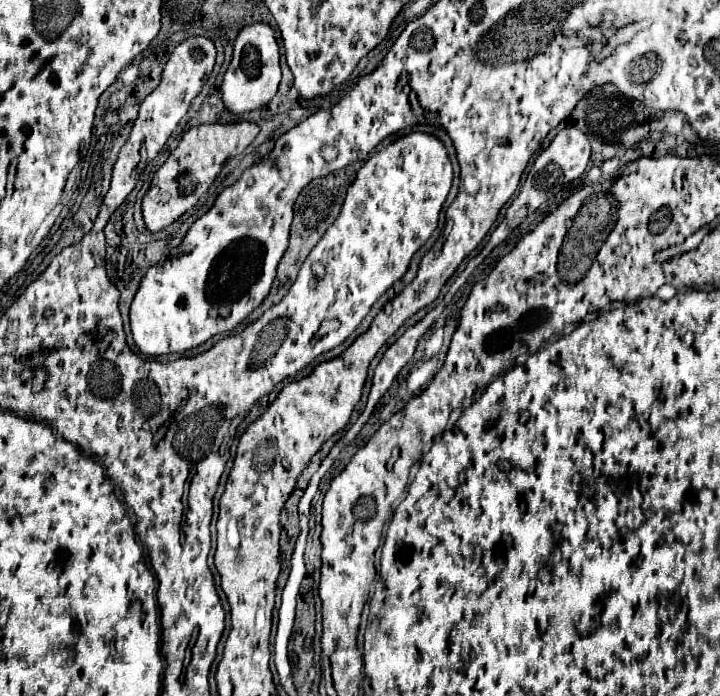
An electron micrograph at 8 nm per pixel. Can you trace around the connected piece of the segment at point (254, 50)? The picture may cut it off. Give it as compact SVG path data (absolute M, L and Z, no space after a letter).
M254 23L244 27L234 41L232 61L228 65L228 71L224 73L222 101L226 109L234 115L260 109L268 105L270 99L276 95L278 83L280 83L280 65L278 65L278 43L274 29L266 23Z

